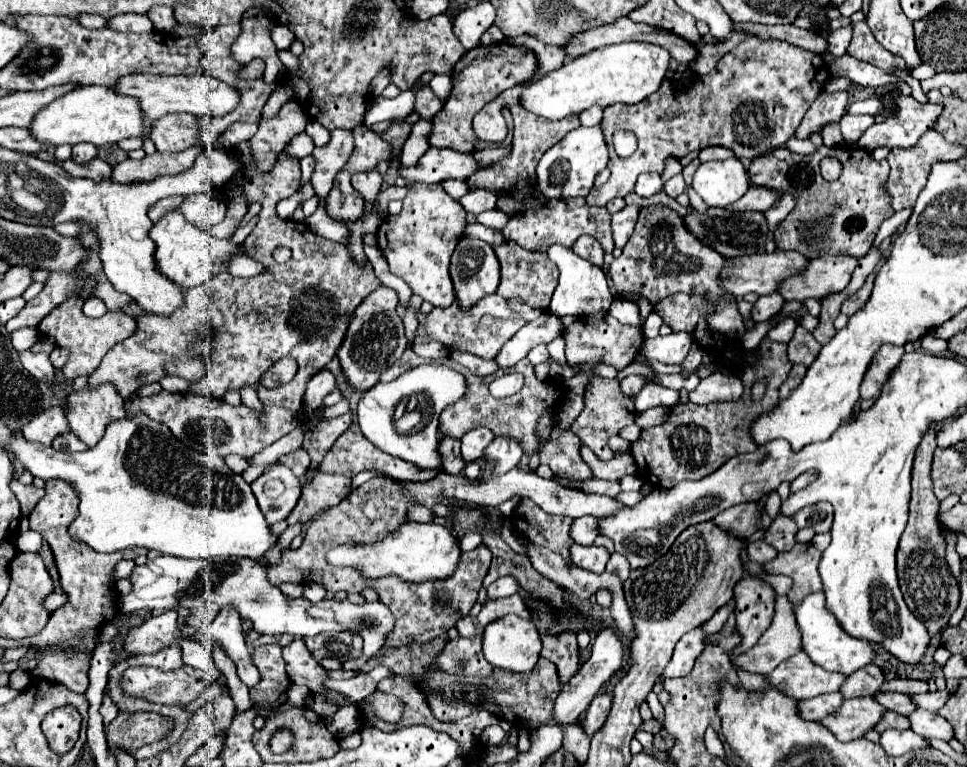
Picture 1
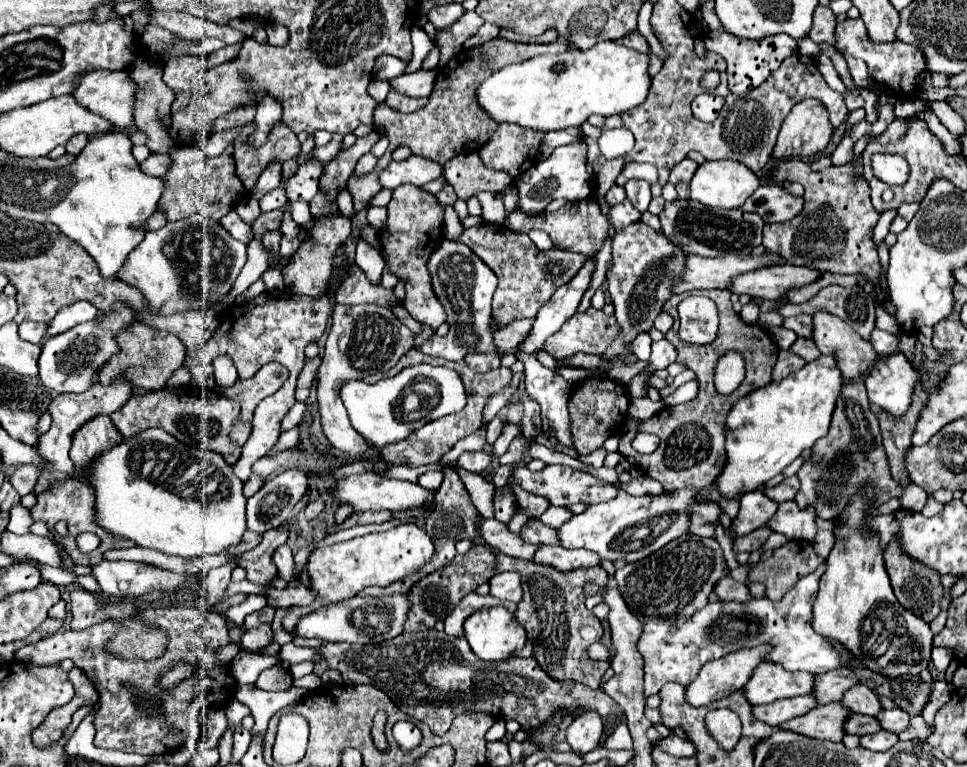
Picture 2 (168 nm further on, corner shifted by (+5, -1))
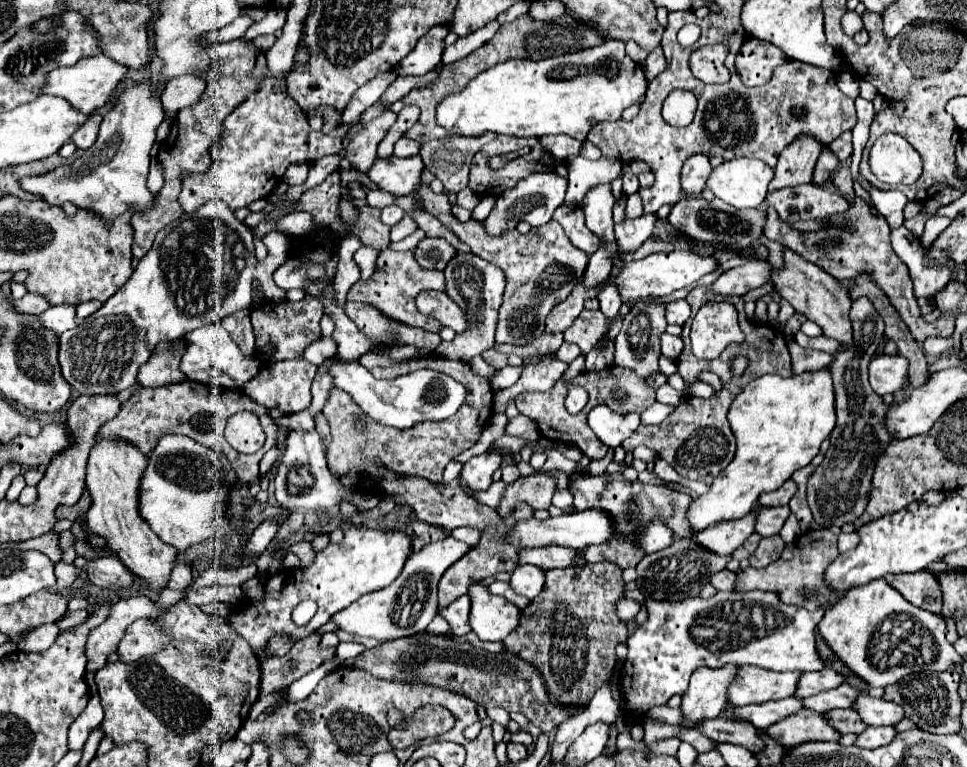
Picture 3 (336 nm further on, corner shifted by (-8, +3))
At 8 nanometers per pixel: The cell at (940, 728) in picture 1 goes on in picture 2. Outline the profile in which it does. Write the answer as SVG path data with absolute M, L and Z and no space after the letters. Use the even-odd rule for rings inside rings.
M893 708L893 710L883 710L875 716L875 720L879 722L879 726L887 732L903 732L907 728L907 722L909 722L909 714L907 712L901 712L899 708Z

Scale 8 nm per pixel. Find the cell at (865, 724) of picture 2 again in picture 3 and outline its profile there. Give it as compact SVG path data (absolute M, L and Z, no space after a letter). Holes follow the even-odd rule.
M830 710L826 712L826 718L830 720L830 726L842 734L848 734L848 732L862 734L868 728L866 724L862 724L862 718L854 710Z

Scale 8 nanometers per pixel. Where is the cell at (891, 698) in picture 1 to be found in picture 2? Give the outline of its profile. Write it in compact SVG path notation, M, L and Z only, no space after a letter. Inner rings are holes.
M855 684L853 688L849 688L843 698L841 698L841 704L843 708L847 708L849 712L857 712L857 714L869 714L869 716L875 716L881 706L879 706L879 700L877 700L877 694L873 690L869 690L867 686L863 684Z

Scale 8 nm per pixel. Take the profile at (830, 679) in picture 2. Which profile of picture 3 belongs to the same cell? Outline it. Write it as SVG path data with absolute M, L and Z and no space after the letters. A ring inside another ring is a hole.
M824 668L824 670L818 670L818 672L804 672L800 682L798 682L796 696L808 698L808 696L814 696L818 692L838 688L838 684L844 684L844 676L838 674L832 668Z

